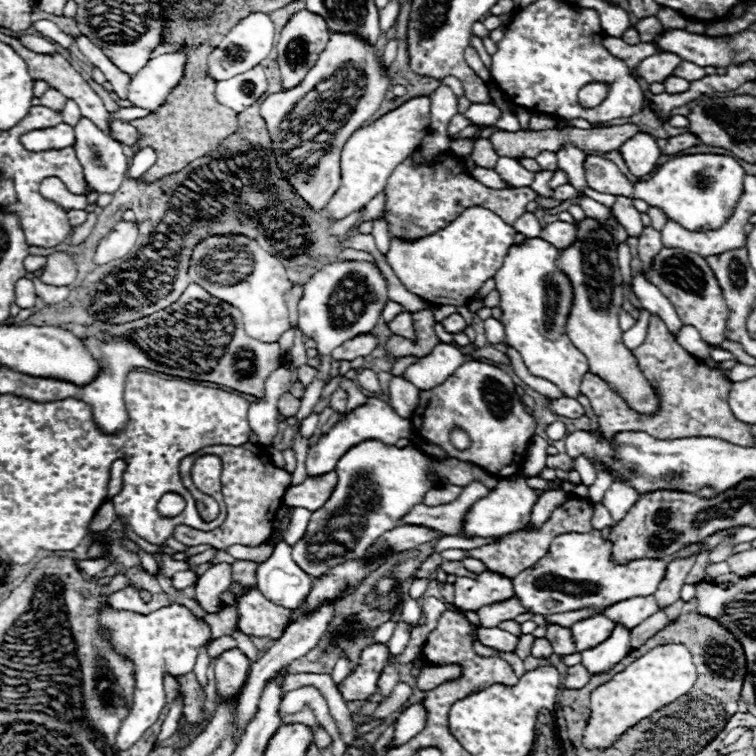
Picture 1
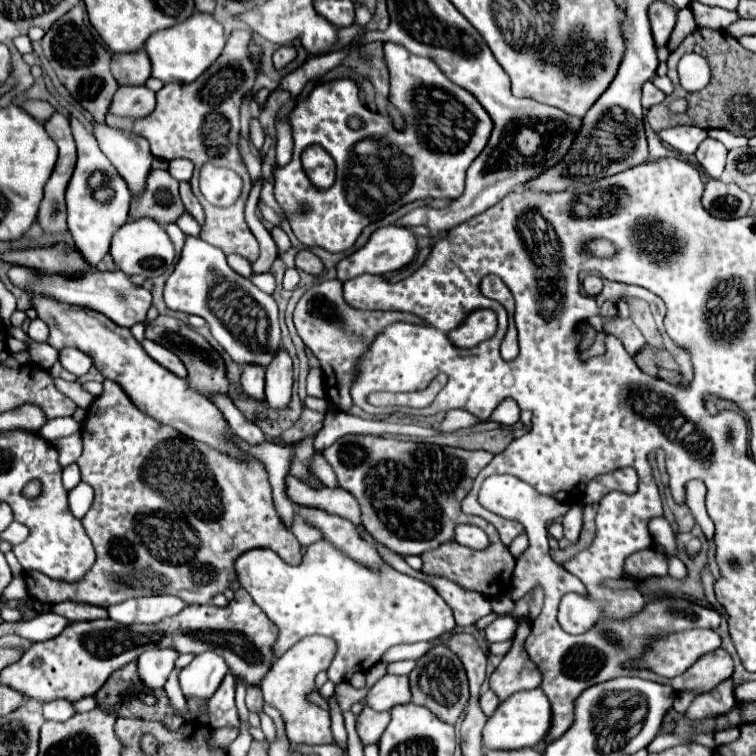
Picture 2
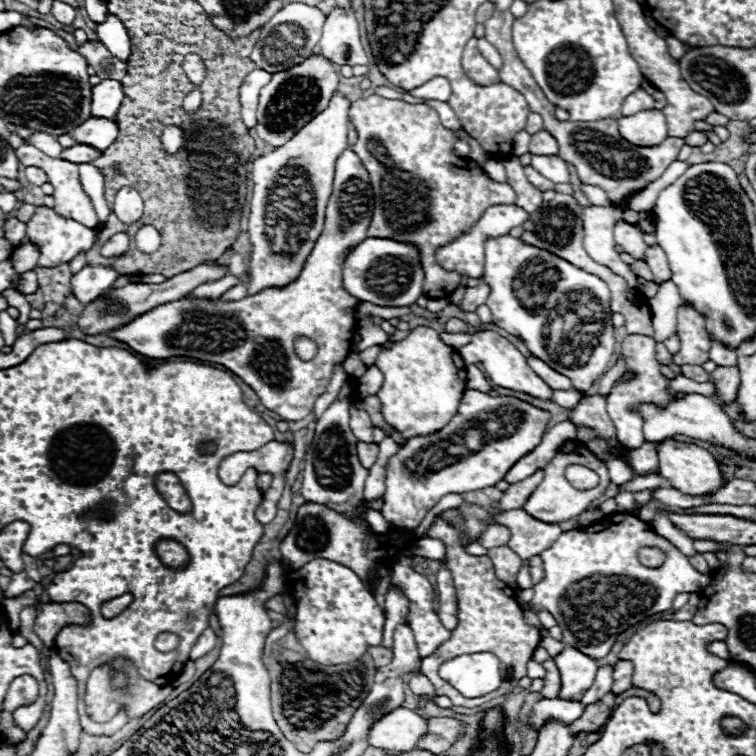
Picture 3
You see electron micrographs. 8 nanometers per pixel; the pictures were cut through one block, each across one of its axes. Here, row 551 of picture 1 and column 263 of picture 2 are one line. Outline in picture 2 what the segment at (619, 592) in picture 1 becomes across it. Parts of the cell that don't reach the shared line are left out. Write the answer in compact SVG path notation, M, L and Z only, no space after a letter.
M318 540L308 546L308 552L300 562L300 566L288 566L272 550L264 548L248 550L236 560L236 574L242 588L278 626L280 634L274 646L276 656L282 656L296 642L312 634L322 634L336 642L336 654L328 670L328 678L336 684L350 680L354 672L366 672L370 666L374 666L380 660L380 656L390 646L412 644L420 640L430 642L442 634L452 632L456 626L450 606L428 584L404 576L396 570L388 570L388 574L380 574L380 578L376 578L376 574L364 570L364 566L356 566L356 562L348 562L348 558L336 554L336 550L332 550L332 546L328 546L324 540Z

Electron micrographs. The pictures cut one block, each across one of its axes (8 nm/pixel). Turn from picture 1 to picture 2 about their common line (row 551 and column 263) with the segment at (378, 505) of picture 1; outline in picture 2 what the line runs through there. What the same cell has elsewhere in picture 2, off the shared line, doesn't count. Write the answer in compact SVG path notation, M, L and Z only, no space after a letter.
M186 236L180 260L178 260L174 272L170 274L170 278L166 280L164 302L170 310L180 310L186 314L202 316L208 322L210 332L216 338L216 342L228 352L228 356L238 366L250 366L250 364L268 366L274 360L276 352L280 350L282 338L280 338L280 324L278 324L278 306L276 306L274 298L270 294L264 294L262 290L258 290L248 278L236 274L226 264L224 252L218 250L216 246L204 242L200 236Z

